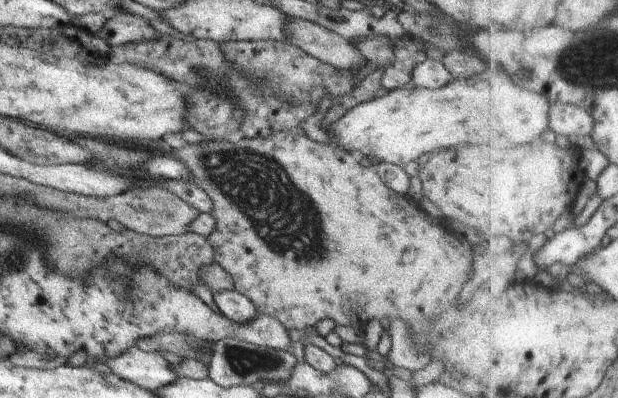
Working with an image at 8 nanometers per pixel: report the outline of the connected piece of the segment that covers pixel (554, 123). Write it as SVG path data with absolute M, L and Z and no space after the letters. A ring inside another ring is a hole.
M552 101L550 129L570 139L591 137L595 130L595 119L584 108Z

